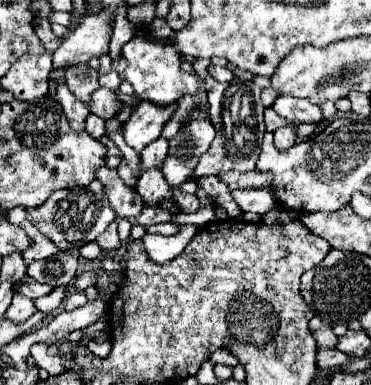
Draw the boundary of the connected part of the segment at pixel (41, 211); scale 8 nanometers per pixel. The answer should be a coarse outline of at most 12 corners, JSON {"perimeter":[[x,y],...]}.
{"perimeter":[[101,183],[55,191],[27,219],[61,251],[115,219]]}

